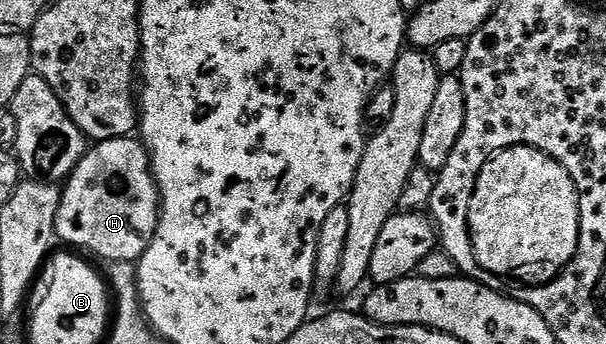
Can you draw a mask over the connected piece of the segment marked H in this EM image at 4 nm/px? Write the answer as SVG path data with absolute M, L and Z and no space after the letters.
M135 137L125 139L101 139L94 145L88 146L86 153L81 157L81 161L73 169L73 173L68 175L65 180L65 186L62 188L59 197L55 234L60 240L64 239L65 242L72 243L75 247L84 247L85 250L92 251L95 255L100 255L103 261L135 263L145 253L145 249L149 249L149 245L153 241L155 230L159 224L159 209L159 188L155 185L155 176L151 169L151 156L148 155L147 148Z

